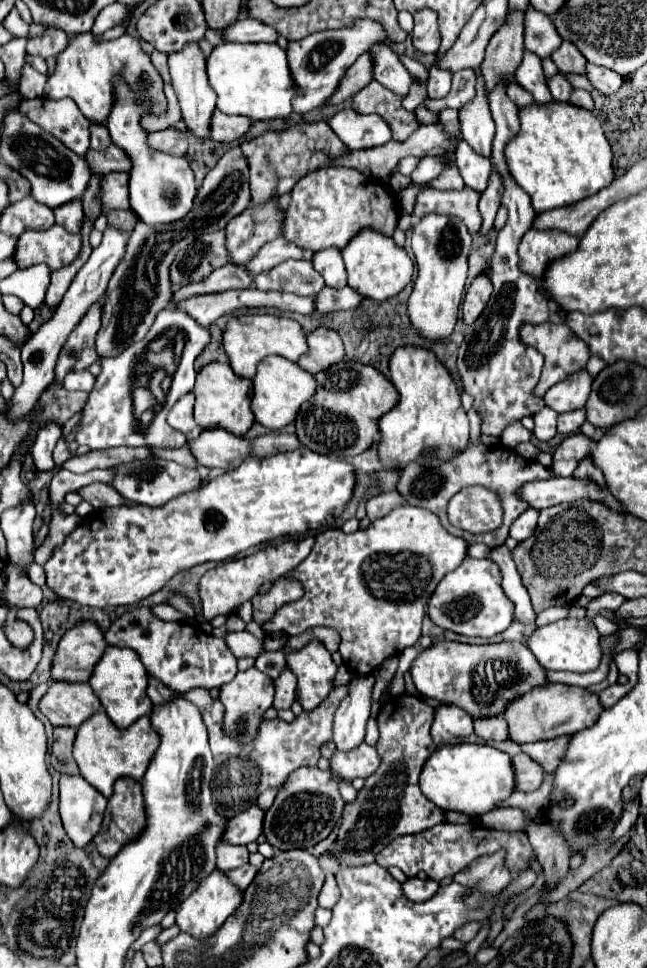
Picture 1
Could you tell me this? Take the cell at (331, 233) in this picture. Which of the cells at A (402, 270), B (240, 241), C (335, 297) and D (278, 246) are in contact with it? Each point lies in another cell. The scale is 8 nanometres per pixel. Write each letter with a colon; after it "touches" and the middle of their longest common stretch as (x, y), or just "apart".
A: touches (361, 230)
B: touches (283, 215)
C: apart
D: touches (296, 244)

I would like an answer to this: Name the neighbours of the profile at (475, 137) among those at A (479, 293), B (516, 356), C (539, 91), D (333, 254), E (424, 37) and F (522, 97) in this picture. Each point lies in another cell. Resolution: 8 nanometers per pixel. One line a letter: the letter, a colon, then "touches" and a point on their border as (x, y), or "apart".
A: apart
B: touches (493, 122)
C: apart
D: apart
E: apart
F: apart

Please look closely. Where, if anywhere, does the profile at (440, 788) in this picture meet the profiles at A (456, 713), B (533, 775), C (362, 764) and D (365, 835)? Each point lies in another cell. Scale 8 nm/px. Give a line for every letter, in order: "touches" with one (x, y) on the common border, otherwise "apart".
A: touches (449, 743)
B: touches (513, 774)
C: apart
D: touches (420, 786)

